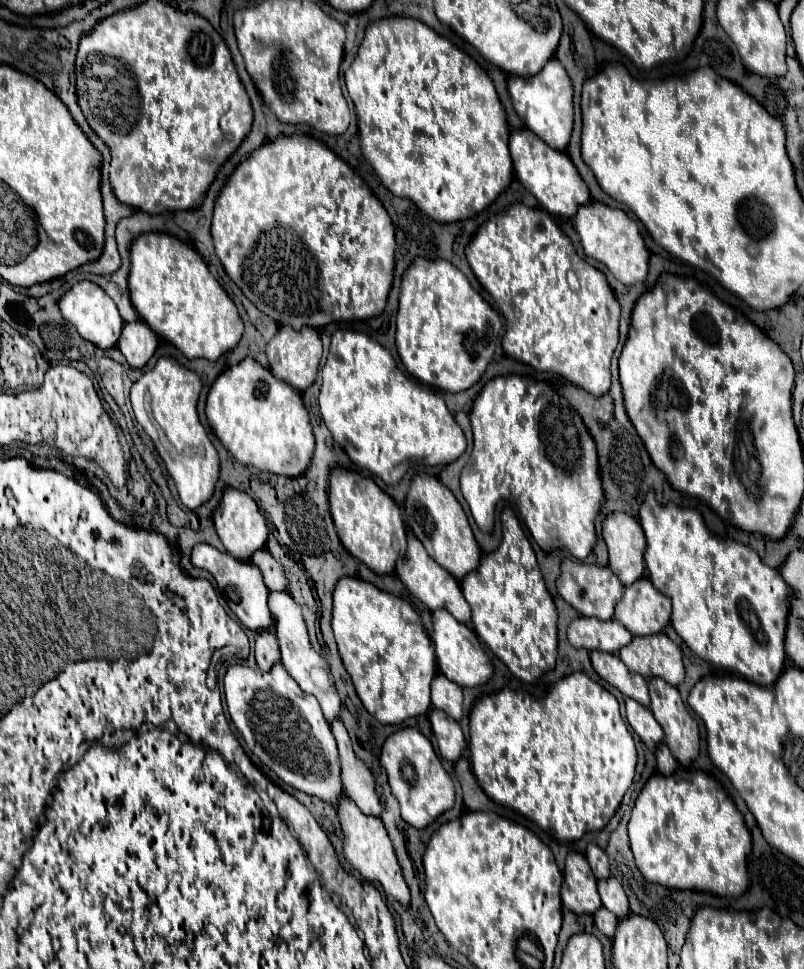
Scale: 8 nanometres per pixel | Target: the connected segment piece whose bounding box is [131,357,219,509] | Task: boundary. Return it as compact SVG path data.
M161 357L157 361L157 365L153 369L149 369L131 387L131 405L133 405L135 419L143 427L143 431L151 437L159 457L163 459L171 479L175 481L179 499L187 509L197 509L199 505L203 505L213 495L213 489L215 489L215 483L219 477L219 455L217 455L213 443L207 437L207 431L203 429L203 425L199 423L199 417L197 417L199 393L201 393L199 377L193 371L189 371L187 367L183 367L175 357Z

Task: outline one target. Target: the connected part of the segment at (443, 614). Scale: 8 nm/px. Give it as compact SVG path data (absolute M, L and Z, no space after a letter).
M445 609L433 611L433 635L431 635L431 639L435 645L439 669L451 681L455 681L461 687L477 687L477 685L483 685L491 679L493 667L489 663L489 657L483 651L475 631L469 625L459 623L449 611L445 611Z

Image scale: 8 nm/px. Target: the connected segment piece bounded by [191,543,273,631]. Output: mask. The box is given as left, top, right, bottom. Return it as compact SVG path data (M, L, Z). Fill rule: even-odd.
M195 545L193 547L193 553L191 553L191 563L199 569L205 569L209 571L221 593L227 597L227 603L231 607L231 611L239 617L239 621L251 629L251 631L263 631L263 629L269 629L273 625L273 619L271 619L271 613L269 613L269 607L267 607L267 587L263 583L263 577L261 577L261 571L253 565L253 563L247 563L247 561L237 561L233 559L229 553L223 553L211 545ZM231 593L235 593L237 597L229 597Z

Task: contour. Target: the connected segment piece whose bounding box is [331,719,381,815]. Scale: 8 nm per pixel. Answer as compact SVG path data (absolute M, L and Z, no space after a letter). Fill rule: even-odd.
M341 719L331 721L331 731L335 735L339 747L339 761L341 761L341 783L347 797L359 803L359 809L367 815L381 813L381 801L375 793L375 779L373 773L355 757L349 733Z

